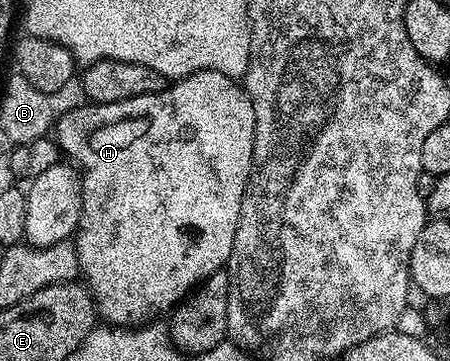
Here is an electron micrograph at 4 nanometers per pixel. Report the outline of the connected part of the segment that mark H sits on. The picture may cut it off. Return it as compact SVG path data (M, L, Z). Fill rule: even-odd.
M202 70L187 78L172 81L164 85L162 90L152 94L133 96L129 100L83 105L87 106L75 106L64 114L62 111L53 126L53 134L58 141L60 151L78 167L83 175L83 211L79 217L79 228L73 235L73 245L79 260L79 272L87 289L95 296L95 308L98 317L104 323L128 328L151 324L162 319L159 317L163 313L166 315L175 310L188 297L189 292L194 291L207 277L224 269L227 265L237 232L243 194L247 191L247 180L251 177L253 165L255 117L251 97L236 79L221 76L221 72Z

